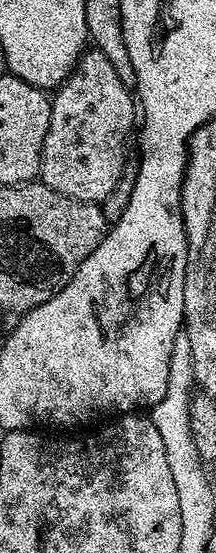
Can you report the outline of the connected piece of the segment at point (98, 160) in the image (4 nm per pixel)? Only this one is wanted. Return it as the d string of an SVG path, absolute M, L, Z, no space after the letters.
M84 49L75 71L51 98L49 132L45 132L38 177L66 198L102 204L121 176L123 157L129 145L127 137L130 134L132 137L136 122L136 99L129 87L121 84L105 52Z

